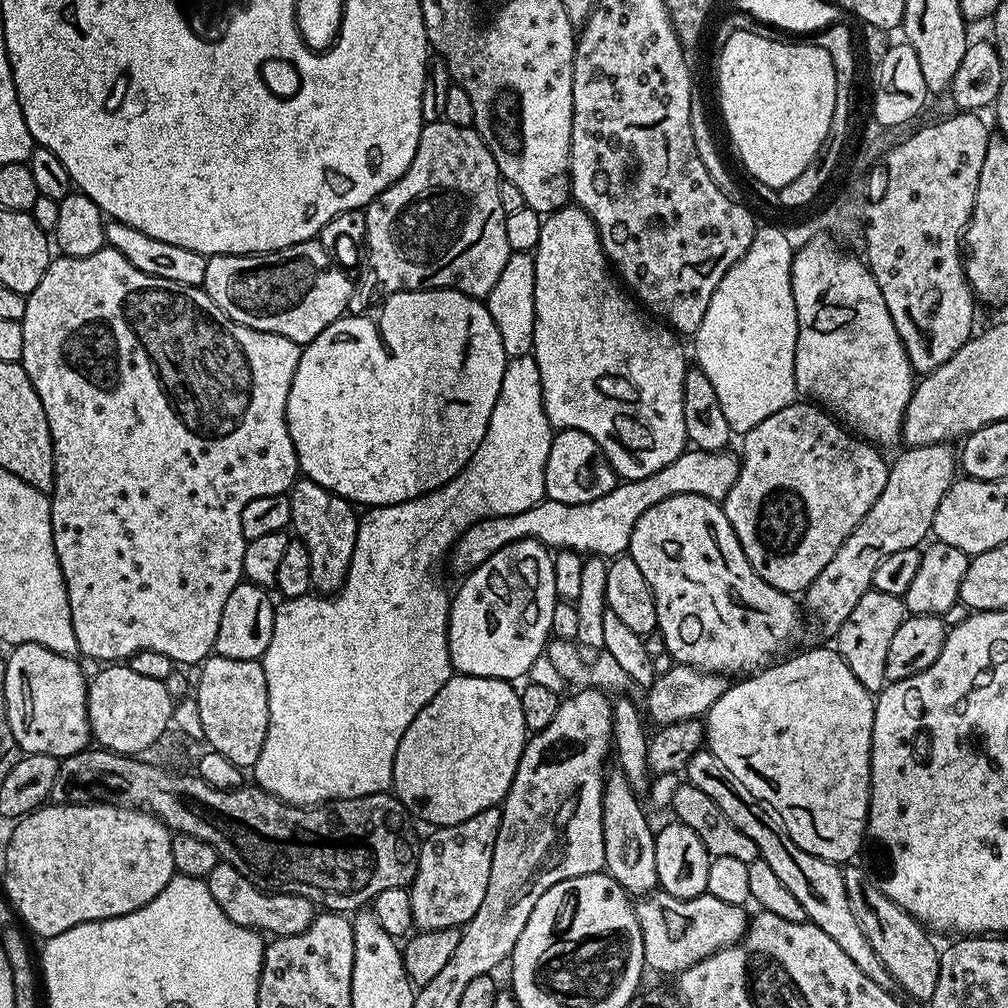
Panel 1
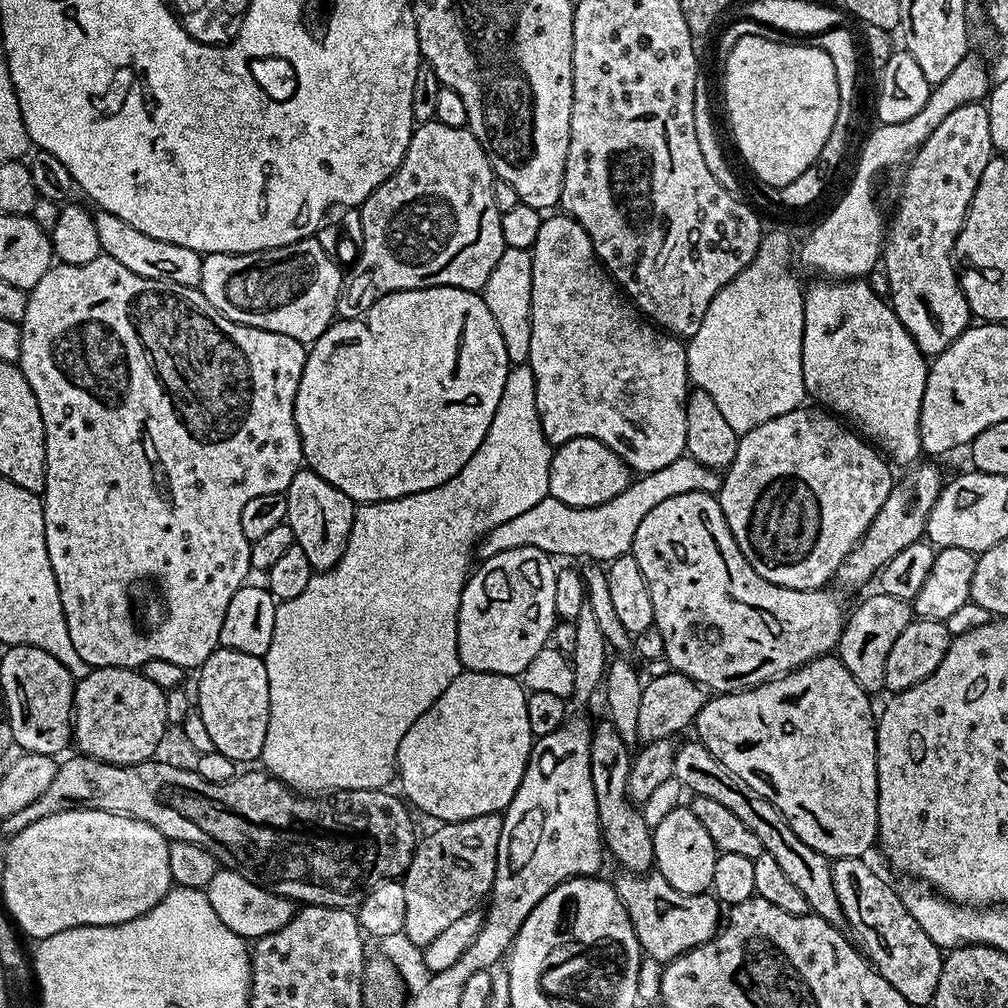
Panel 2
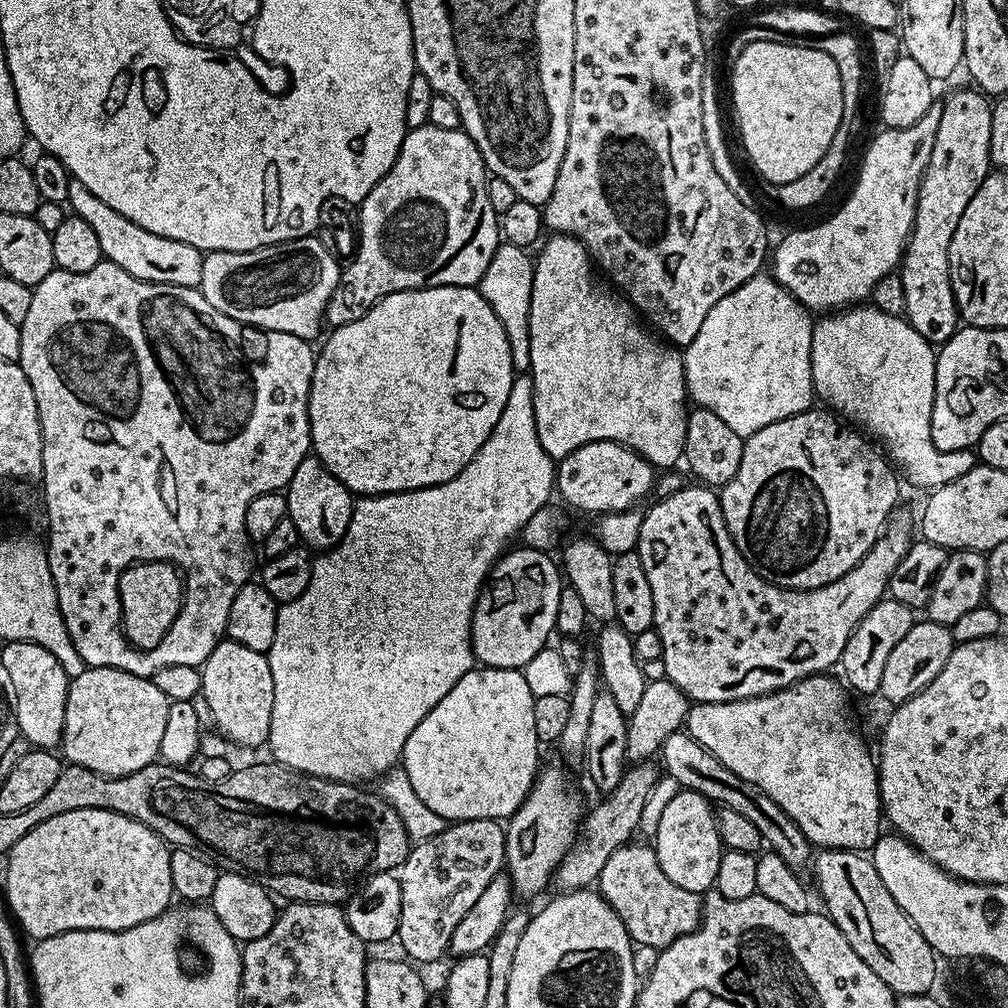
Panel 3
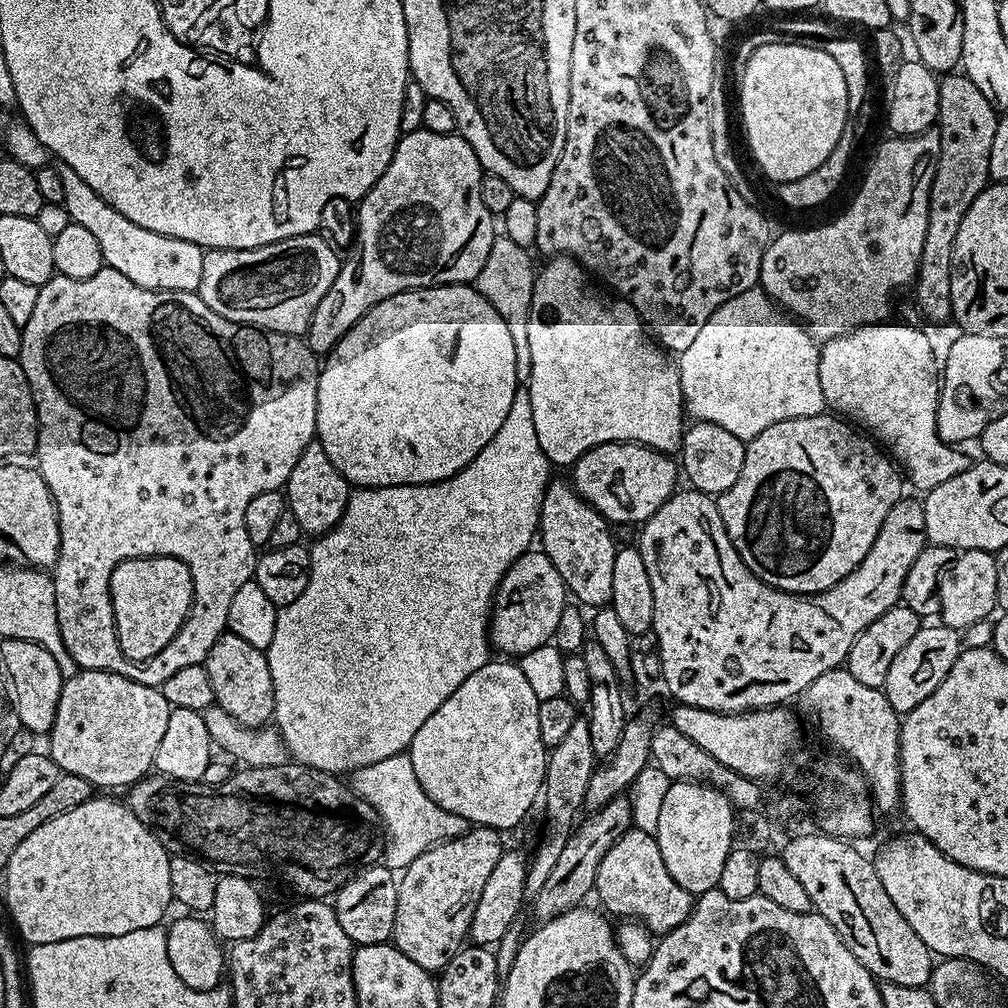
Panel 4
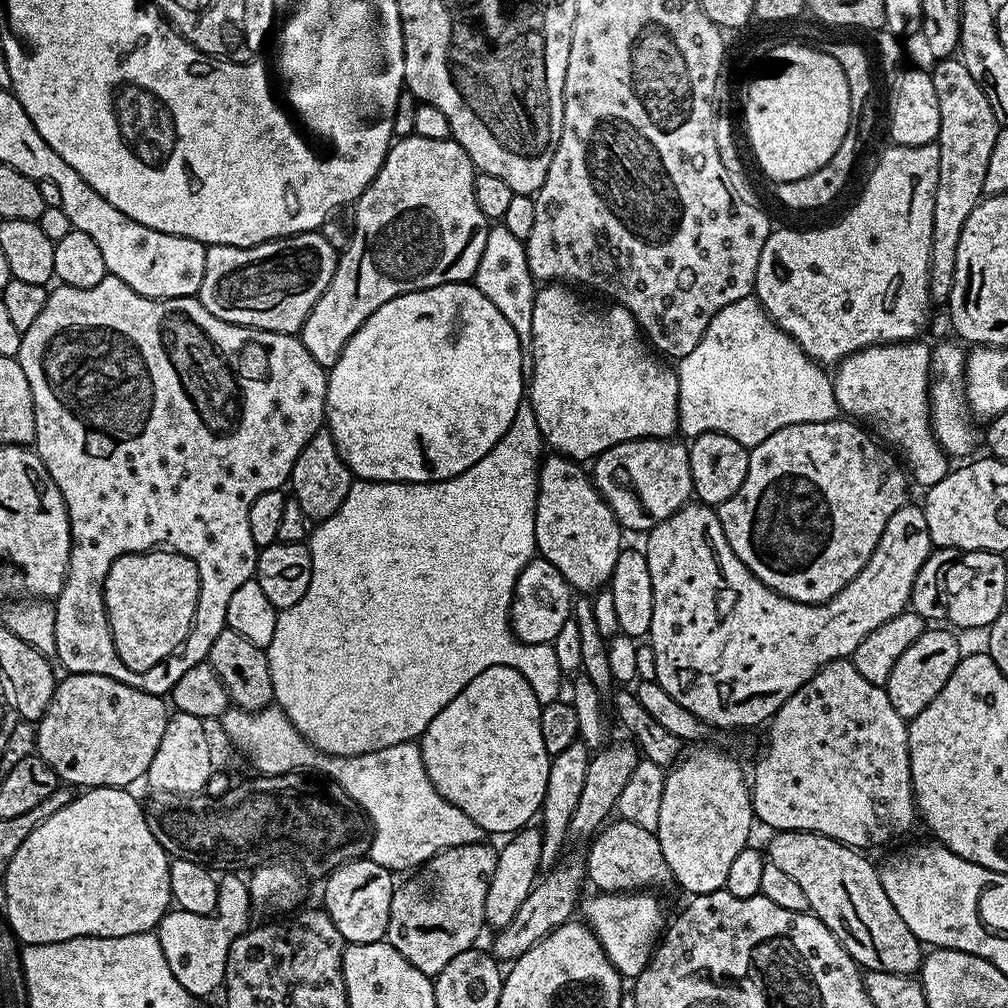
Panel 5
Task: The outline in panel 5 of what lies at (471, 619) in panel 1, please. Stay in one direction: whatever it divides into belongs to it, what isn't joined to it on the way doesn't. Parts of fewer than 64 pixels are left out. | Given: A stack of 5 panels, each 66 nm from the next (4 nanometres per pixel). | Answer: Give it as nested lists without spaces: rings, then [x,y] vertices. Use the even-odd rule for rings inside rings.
[[[533,558],[518,574],[512,595],[512,632],[523,644],[551,644],[573,615],[574,592],[549,560]]]

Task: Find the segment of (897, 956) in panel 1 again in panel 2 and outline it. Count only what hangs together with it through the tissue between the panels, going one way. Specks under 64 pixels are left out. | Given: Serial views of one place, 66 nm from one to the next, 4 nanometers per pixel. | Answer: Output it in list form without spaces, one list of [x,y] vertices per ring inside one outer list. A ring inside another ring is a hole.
[[[864,858],[831,861],[832,885],[834,894],[838,894],[843,919],[852,927],[851,935],[860,939],[859,947],[866,950],[872,967],[906,998],[908,1005],[931,1005],[934,990],[938,990],[938,978],[942,975],[942,949],[926,938],[926,930],[914,922],[899,891],[895,887],[892,889],[868,862]]]

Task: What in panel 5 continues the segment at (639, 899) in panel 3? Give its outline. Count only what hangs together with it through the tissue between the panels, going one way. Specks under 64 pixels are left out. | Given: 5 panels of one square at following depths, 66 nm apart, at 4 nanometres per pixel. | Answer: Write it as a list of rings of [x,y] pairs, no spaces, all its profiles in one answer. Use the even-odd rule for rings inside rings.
[[[619,818],[605,823],[587,845],[586,880],[601,893],[632,893],[669,883],[670,873],[656,833]]]

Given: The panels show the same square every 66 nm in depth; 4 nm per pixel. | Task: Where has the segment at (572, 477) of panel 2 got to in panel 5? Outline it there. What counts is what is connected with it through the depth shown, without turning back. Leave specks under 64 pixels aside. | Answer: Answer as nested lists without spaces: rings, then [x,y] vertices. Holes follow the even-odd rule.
[[[676,438],[663,440],[627,440],[610,450],[601,452],[590,464],[592,483],[602,494],[602,498],[614,510],[621,529],[647,534],[654,526],[666,522],[679,508],[693,499],[692,475],[690,474],[690,454],[688,444],[679,444]]]

